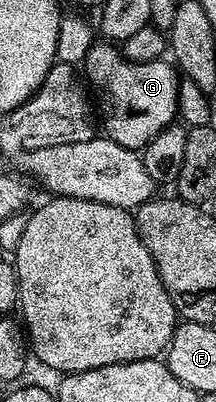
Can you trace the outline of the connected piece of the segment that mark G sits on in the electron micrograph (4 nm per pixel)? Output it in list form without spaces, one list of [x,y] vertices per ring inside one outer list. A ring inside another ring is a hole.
[[[97,42],[86,54],[83,68],[84,79],[90,85],[94,84],[91,92],[99,105],[100,115],[105,115],[104,135],[119,142],[119,146],[134,150],[145,148],[147,142],[151,142],[151,138],[159,134],[159,130],[178,119],[179,72],[168,59],[131,62],[116,43]]]

